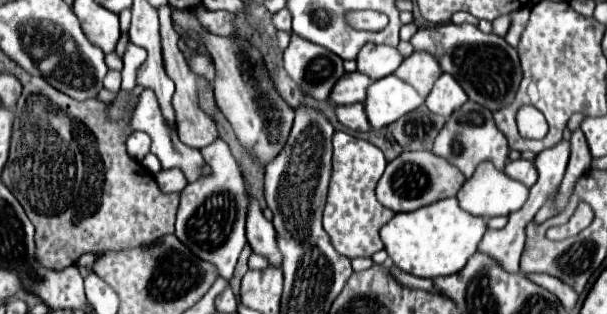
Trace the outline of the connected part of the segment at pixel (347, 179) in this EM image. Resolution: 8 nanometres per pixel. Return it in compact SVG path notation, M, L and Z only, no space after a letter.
M337 131L333 137L333 175L329 197L323 211L323 227L333 239L333 247L345 257L371 257L383 249L379 229L393 217L393 211L383 207L375 197L375 185L385 171L383 151L369 141Z

